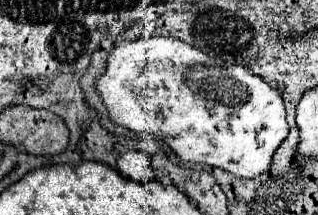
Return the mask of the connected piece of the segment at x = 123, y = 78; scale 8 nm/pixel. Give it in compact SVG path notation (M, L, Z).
M149 36L149 38L137 38L137 40L123 40L123 42L113 46L113 50L107 56L105 72L95 80L95 92L99 94L101 102L107 106L111 122L115 122L117 126L119 124L133 124L135 132L149 132L149 134L159 136L165 144L169 144L169 148L183 162L193 162L193 164L201 162L201 164L209 164L209 166L227 170L227 172L231 172L235 176L241 176L241 178L255 178L255 176L259 176L261 172L265 172L271 166L271 156L273 156L275 148L287 138L289 126L285 122L285 108L283 108L283 100L281 100L279 92L275 88L271 88L261 76L255 76L253 72L251 72L251 84L247 84L247 100L243 100L243 104L231 104L231 108L227 108L227 104L215 104L215 100L231 100L231 96L235 96L233 84L235 84L235 64L219 64L213 58L211 58L211 64L207 64L207 54L197 50L197 48L193 48L187 42L181 42L181 40L173 38L173 36L167 36L167 38L165 36L159 36L159 38Z

